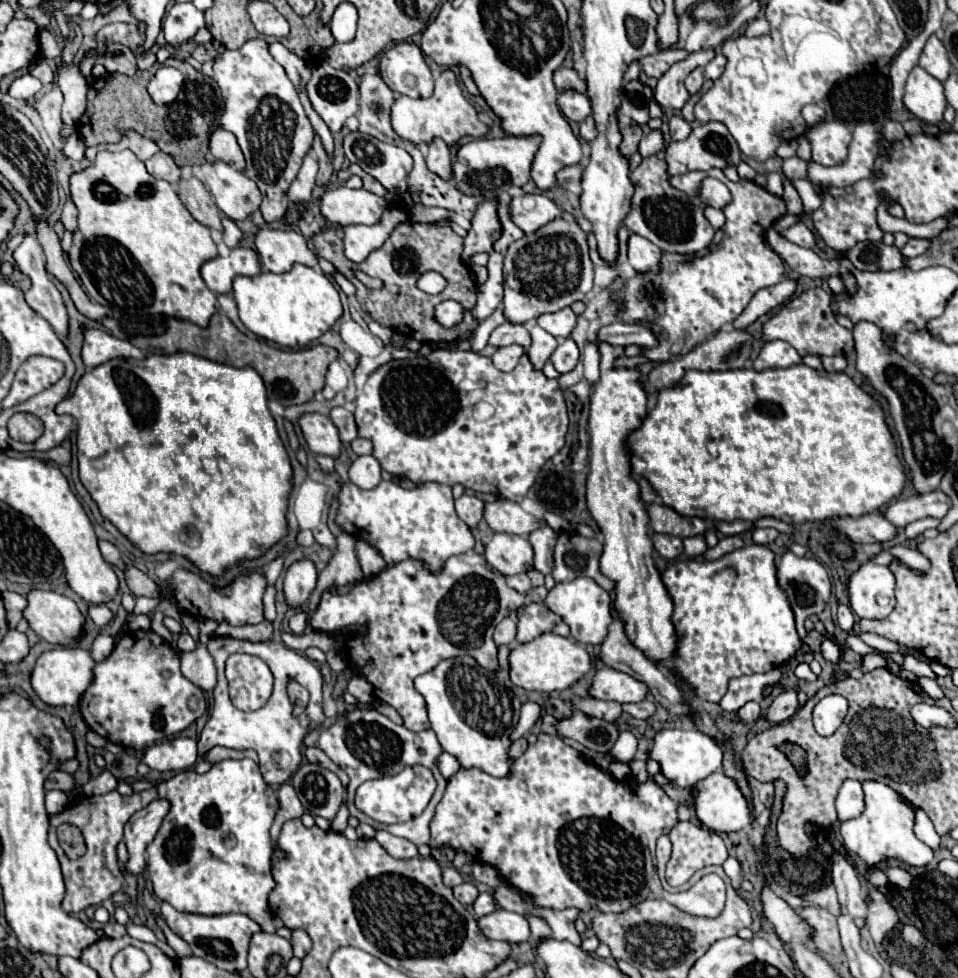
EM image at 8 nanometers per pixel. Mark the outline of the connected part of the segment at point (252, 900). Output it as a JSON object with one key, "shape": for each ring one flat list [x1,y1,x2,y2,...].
{"shape":[[226,759,212,765,212,769,204,775,194,771,176,773,172,779,158,785,158,797,170,801,170,811,154,841,148,845,148,873,154,893,162,901,168,901,176,911,200,915,242,913,252,917,263,931,274,933,276,927,268,907,268,893,276,885,270,873,270,827,276,817,276,793,264,783,256,761]]}

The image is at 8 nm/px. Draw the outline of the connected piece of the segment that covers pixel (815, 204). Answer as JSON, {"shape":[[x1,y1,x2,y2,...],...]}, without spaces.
{"shape":[[792,179,792,185,796,187,806,213,812,213,820,207,820,201,822,201,822,189,820,187,814,187,814,183,810,183,808,179]]}

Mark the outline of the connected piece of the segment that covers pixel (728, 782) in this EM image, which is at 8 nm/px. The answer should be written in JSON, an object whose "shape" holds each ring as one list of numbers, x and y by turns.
{"shape":[[716,771,700,781,700,787,694,791,694,811,698,821,716,833,740,831,752,823,752,811,748,809,744,795,736,789,736,783,730,777,724,777,722,771]]}

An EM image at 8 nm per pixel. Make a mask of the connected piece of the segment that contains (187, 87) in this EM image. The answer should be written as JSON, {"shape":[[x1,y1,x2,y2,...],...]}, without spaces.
{"shape":[[170,57,166,65,176,67,184,73,184,95,174,101,174,105,156,107,148,93,146,85,154,69,138,69,132,77,112,73,108,77,100,77,90,85,88,91,88,113,92,125,92,137,88,143,118,143,120,141,120,127,130,127,146,139,152,139,162,151,172,153,174,161,182,165,198,165,208,153,208,139,210,133,216,129,218,113,220,113,220,89,214,79,202,75,186,61,178,61]]}

